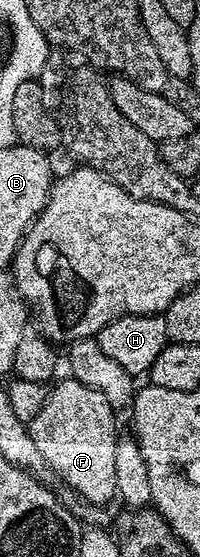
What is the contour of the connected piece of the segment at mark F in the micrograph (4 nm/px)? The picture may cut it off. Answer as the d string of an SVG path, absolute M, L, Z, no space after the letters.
M66 377L57 388L50 390L43 409L27 424L27 430L42 453L52 474L66 483L70 492L76 493L89 503L109 503L117 495L115 481L115 445L119 438L115 408L95 389L83 385L77 379Z

